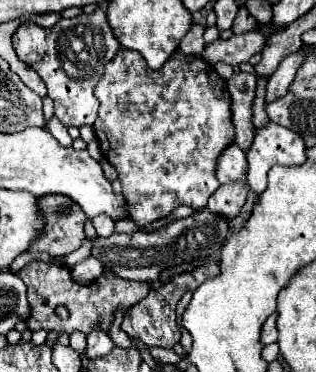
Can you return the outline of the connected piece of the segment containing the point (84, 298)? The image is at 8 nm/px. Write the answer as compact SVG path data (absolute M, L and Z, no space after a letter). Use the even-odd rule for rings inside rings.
M29 263L19 271L19 277L27 285L27 299L31 305L31 317L27 319L27 327L31 331L55 331L55 333L73 333L81 331L89 335L93 329L101 327L105 333L109 333L109 327L113 325L115 313L121 309L129 309L135 303L139 303L149 291L149 283L139 283L139 281L125 281L119 279L113 273L103 273L97 281L89 285L81 285L71 279L71 271L65 265L49 265L49 263ZM57 305L65 305L69 309L69 319L63 321L59 319L53 311Z

